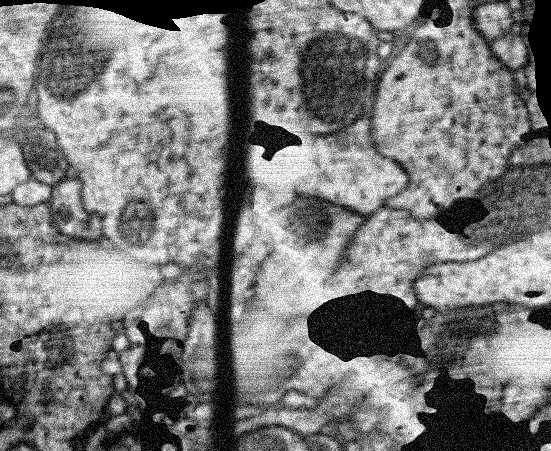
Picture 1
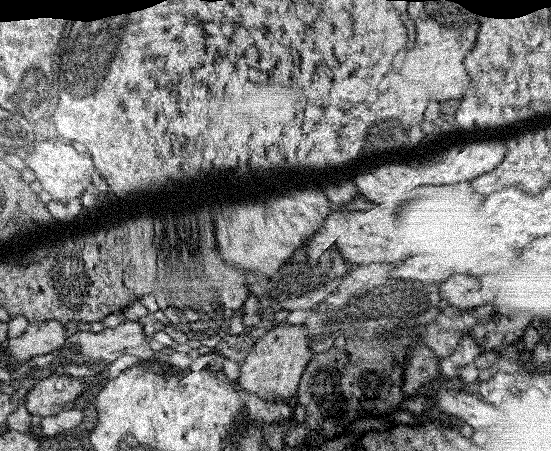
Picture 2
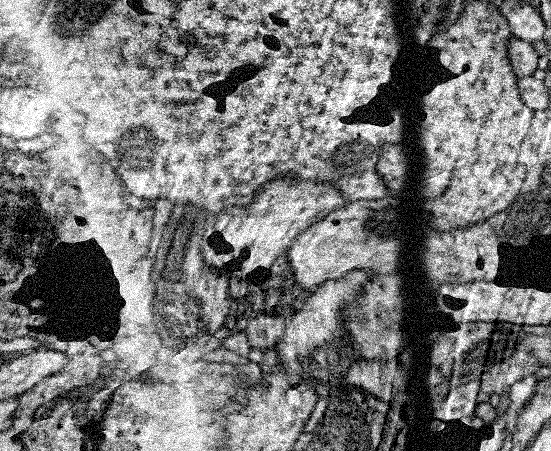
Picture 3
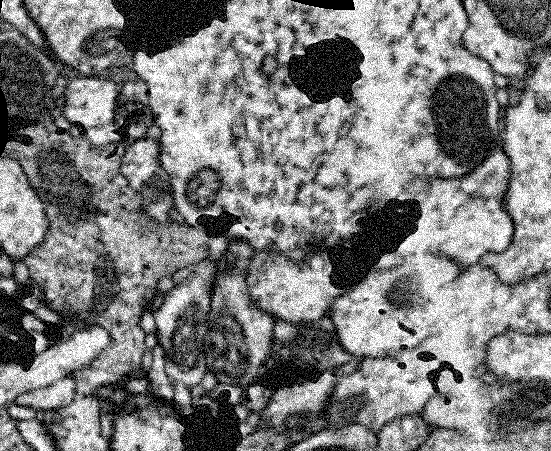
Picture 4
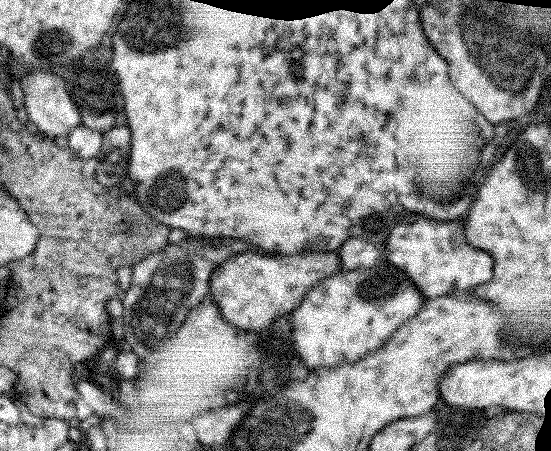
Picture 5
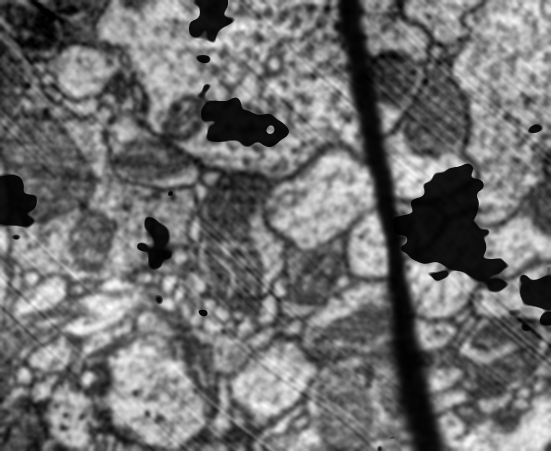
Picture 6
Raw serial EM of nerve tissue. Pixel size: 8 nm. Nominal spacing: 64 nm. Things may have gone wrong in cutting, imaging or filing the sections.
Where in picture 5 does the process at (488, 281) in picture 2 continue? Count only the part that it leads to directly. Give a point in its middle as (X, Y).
(399, 438)

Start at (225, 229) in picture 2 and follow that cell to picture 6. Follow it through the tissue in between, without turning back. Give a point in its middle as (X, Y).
(321, 203)

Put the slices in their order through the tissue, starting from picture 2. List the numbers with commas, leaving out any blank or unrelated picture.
2, 6, 3, 4, 1, 5

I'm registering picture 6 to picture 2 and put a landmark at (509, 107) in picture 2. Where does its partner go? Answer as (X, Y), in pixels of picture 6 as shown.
(504, 57)

